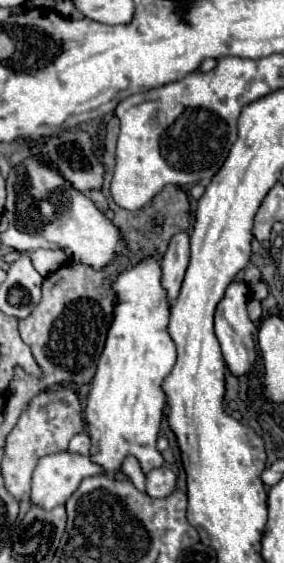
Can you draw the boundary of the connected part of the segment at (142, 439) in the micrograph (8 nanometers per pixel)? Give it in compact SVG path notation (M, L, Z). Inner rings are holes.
M149 256L149 258L141 260L141 262L137 262L135 266L131 266L131 268L127 268L127 270L119 272L117 278L113 280L113 292L115 292L115 298L117 298L117 302L115 302L115 306L113 306L113 324L109 326L109 336L107 336L107 340L105 340L105 348L103 348L103 352L101 352L101 360L99 360L99 364L97 364L97 372L95 372L93 380L91 380L91 392L89 392L87 406L85 406L85 422L87 422L89 436L91 436L91 458L93 458L93 462L101 464L107 474L111 474L111 476L115 476L115 478L123 478L123 474L121 474L121 462L123 462L123 458L129 456L129 454L133 454L133 456L141 462L141 468L143 468L145 474L147 474L149 470L153 470L153 468L161 468L161 466L163 466L163 456L161 456L159 450L157 450L157 432L159 432L159 428L161 428L163 408L165 408L165 392L163 392L163 388L161 388L161 382L163 382L163 378L171 372L171 368L173 368L173 364L175 364L175 344L173 344L173 340L171 340L171 336L169 336L169 332L167 332L169 300L167 300L165 288L161 286L161 260L159 260L159 258Z

